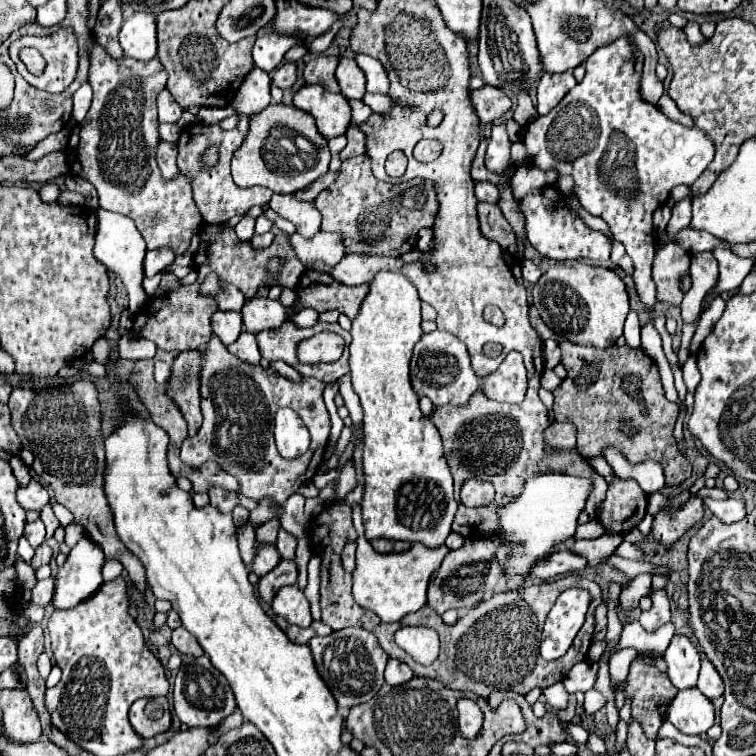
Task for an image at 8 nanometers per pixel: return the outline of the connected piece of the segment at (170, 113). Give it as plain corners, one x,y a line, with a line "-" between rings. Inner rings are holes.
164,90
158,96
158,118
160,118
160,122
178,122
180,114
182,114
182,108
172,100
170,92

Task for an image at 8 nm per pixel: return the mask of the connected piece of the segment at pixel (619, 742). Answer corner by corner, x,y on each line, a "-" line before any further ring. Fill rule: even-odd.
620,719
617,729
616,729
616,750
620,753
620,750
626,746
626,739
628,734
628,726
626,722

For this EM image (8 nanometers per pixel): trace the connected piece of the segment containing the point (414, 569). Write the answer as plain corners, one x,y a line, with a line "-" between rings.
352,508
354,528
358,532
358,552
356,552
356,568
352,572
352,594
357,604
368,608
380,616
384,622
396,622
402,616
420,610
426,604
426,588
432,572
442,564
444,556
450,552
448,546
440,548
426,548
422,544
414,544
406,552
392,552
392,554
378,554
374,552
372,544
364,536
360,508

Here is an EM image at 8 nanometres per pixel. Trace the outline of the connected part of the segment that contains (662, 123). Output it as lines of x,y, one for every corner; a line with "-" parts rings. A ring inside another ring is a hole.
628,38
600,46
584,66
584,80
550,114
526,124
522,142
530,164
574,178
578,202
590,214
600,216
610,226
612,236
626,246
626,254
634,262
636,292
652,308
656,302
656,288
650,276
656,254
652,214
668,202
674,186
690,186
704,172
714,158
714,144
700,128
686,128
640,98
640,74
634,72
634,54
-
590,144
598,148
590,150

